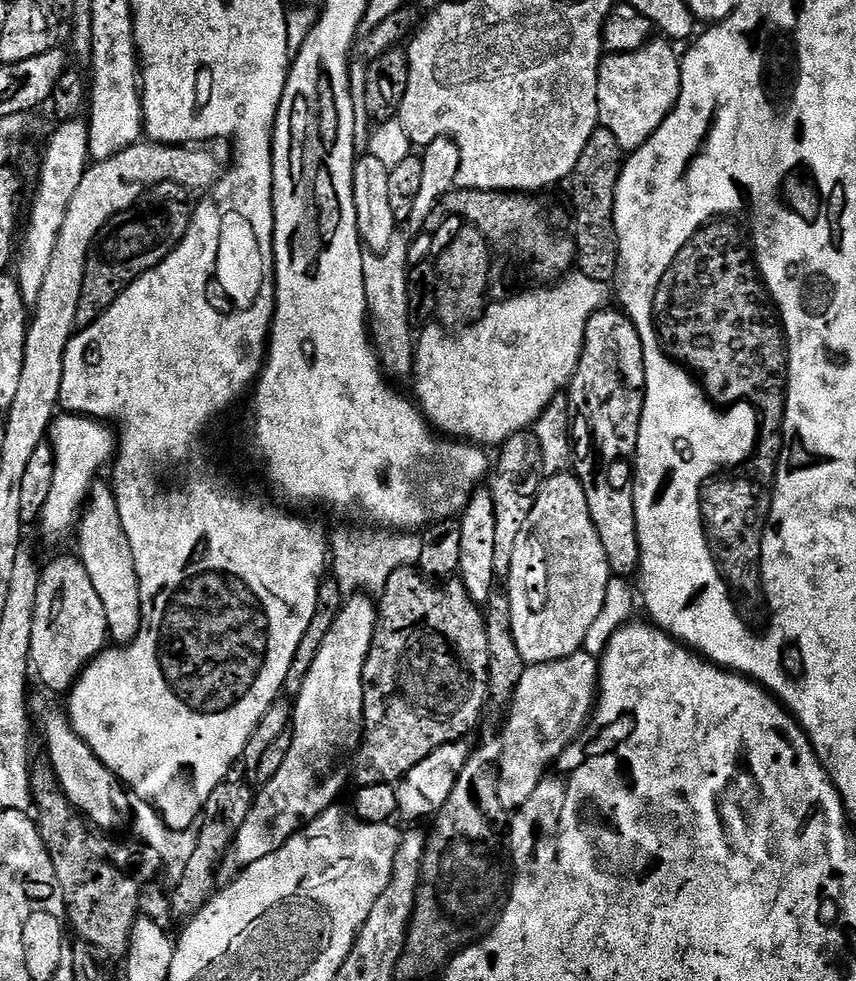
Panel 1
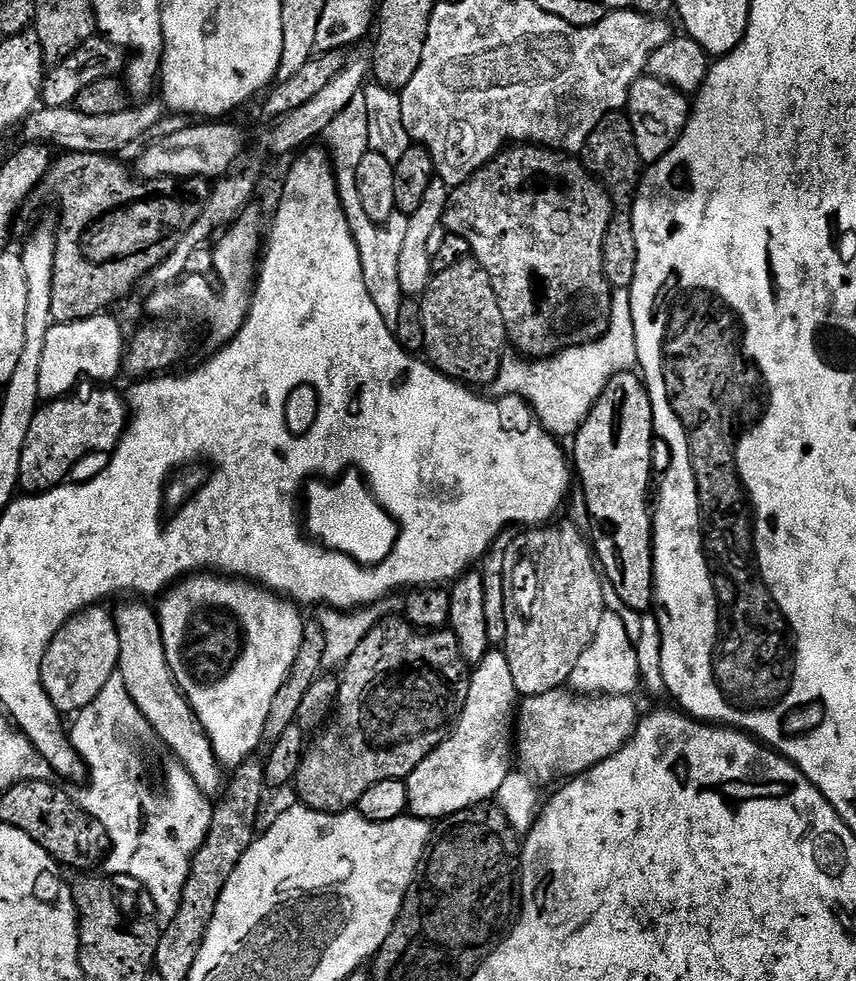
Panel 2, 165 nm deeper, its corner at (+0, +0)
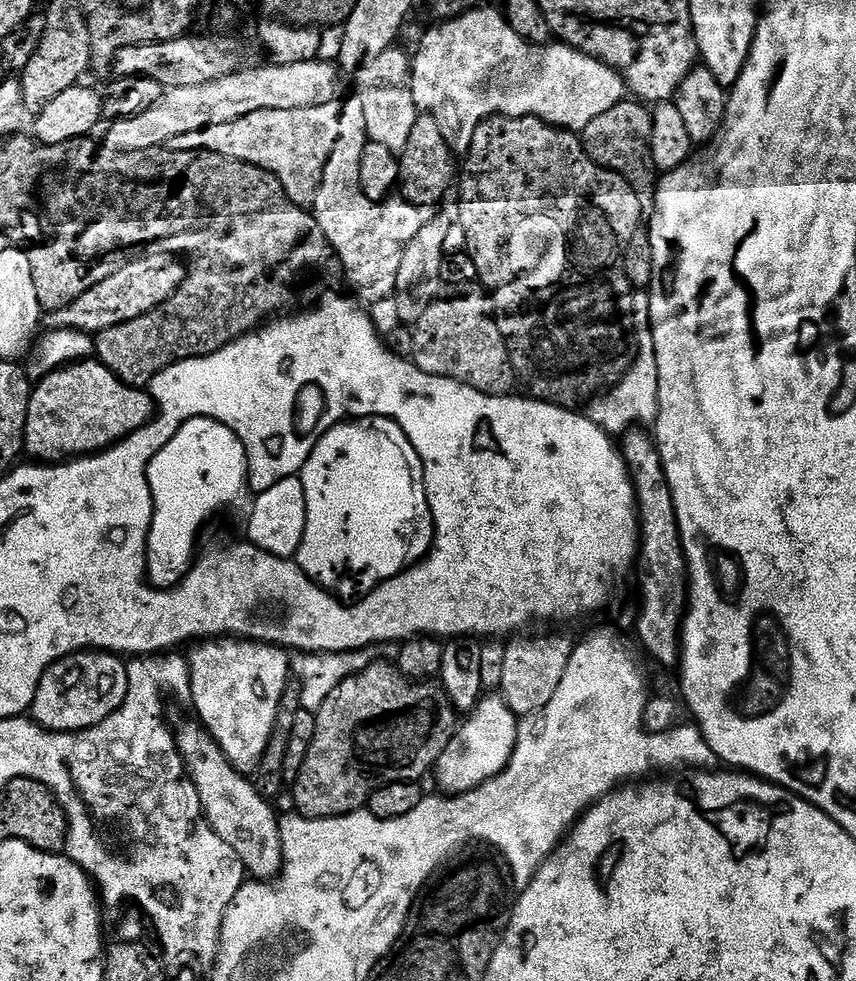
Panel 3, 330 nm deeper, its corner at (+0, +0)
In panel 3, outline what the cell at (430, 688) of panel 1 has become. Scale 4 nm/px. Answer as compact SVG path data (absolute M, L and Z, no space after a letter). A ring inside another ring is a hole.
M377 662L368 669L362 670L356 676L348 677L340 685L335 686L330 696L326 698L321 708L316 712L316 729L314 730L314 742L310 742L310 750L306 754L306 762L302 770L296 776L295 784L291 785L292 800L296 803L295 811L301 816L307 816L310 820L332 820L335 816L348 816L351 812L361 811L367 805L369 798L374 795L384 784L396 784L399 780L423 781L423 776L433 771L440 756L451 742L458 727L458 713L456 707L450 702L446 690L436 682L421 682L419 680L407 680L400 673L395 663Z

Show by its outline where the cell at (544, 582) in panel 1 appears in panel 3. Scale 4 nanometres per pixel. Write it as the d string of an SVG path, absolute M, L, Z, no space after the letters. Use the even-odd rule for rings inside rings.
M540 636L537 640L520 639L524 638L513 639L511 641L513 644L509 643L506 647L506 663L499 687L504 701L508 703L510 710L517 718L541 712L546 706L546 702L550 702L550 698L554 698L554 690L558 690L558 682L562 682L562 674L566 674L566 666L570 662L574 647L573 641L568 641L564 636Z

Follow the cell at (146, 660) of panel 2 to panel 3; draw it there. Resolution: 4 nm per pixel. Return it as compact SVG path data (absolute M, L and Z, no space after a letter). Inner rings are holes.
M195 719L188 720L176 733L176 745L184 760L188 777L198 790L200 808L208 824L238 854L245 873L256 882L272 882L284 871L284 847L280 820L273 805L258 794L255 783L230 763L228 756L207 728Z

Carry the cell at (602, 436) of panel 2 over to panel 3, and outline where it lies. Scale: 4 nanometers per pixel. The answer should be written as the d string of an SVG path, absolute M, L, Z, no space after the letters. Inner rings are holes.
M644 430L625 432L622 437L622 455L632 473L632 483L636 486L636 497L640 510L640 547L638 549L638 572L640 568L640 600L636 617L635 635L640 635L640 644L648 651L648 656L664 668L675 669L682 659L682 637L684 618L690 603L690 577L688 560L684 556L684 544L680 541L680 527L676 517L676 507L672 501L672 491L664 473L664 463L655 439Z

